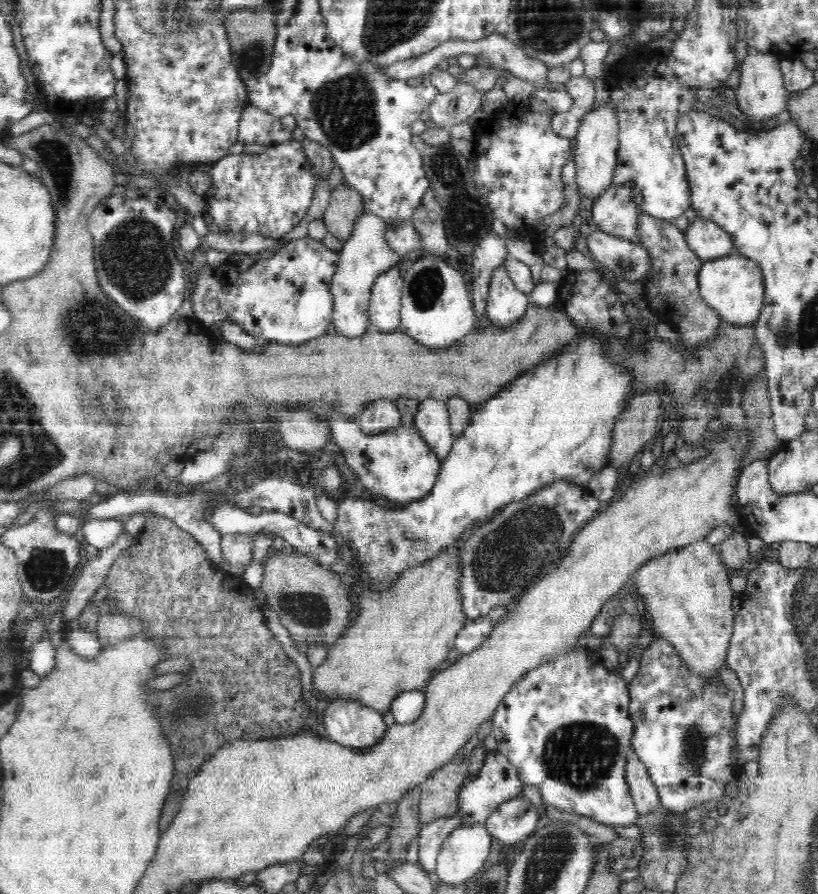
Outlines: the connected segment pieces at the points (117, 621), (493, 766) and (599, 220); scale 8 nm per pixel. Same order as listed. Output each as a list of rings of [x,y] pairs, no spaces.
[[[100,614],[97,622],[97,635],[101,650],[136,636],[136,632],[140,632],[142,627],[143,622],[131,616]]]
[[[488,751],[480,773],[471,782],[467,781],[459,788],[459,814],[463,824],[485,824],[490,812],[496,810],[507,800],[522,796],[524,782],[520,781],[517,769],[508,757],[498,751]]]
[[[614,184],[606,188],[593,204],[592,218],[600,231],[641,243],[637,232],[640,210],[632,200],[630,190]]]

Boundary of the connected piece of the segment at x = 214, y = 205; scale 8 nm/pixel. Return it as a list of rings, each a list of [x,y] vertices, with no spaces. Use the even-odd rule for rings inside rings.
[[[293,138],[268,146],[262,154],[248,155],[240,152],[239,155],[234,155],[228,153],[213,163],[208,173],[211,177],[211,187],[203,195],[208,203],[206,213],[220,231],[240,233],[240,235],[260,235],[272,239],[285,237],[298,226],[310,208],[314,186],[317,184],[301,142]]]

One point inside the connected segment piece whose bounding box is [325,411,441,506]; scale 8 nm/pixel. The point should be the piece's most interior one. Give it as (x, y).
(397, 464)

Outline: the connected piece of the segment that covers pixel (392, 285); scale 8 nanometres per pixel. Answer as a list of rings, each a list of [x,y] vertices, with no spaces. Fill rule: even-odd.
[[[393,267],[376,277],[369,296],[368,316],[371,324],[384,332],[401,326],[401,289],[403,276]]]

